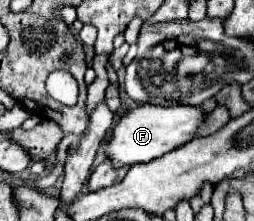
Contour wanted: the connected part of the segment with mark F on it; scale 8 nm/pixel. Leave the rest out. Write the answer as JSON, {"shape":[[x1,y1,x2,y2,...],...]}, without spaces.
{"shape":[[139,104,137,108,125,112,121,120,111,130,111,136,105,144,105,156,113,168,145,164,163,154,183,146,185,142,197,136,199,126,203,124,205,112,197,106,153,106,153,104]]}

